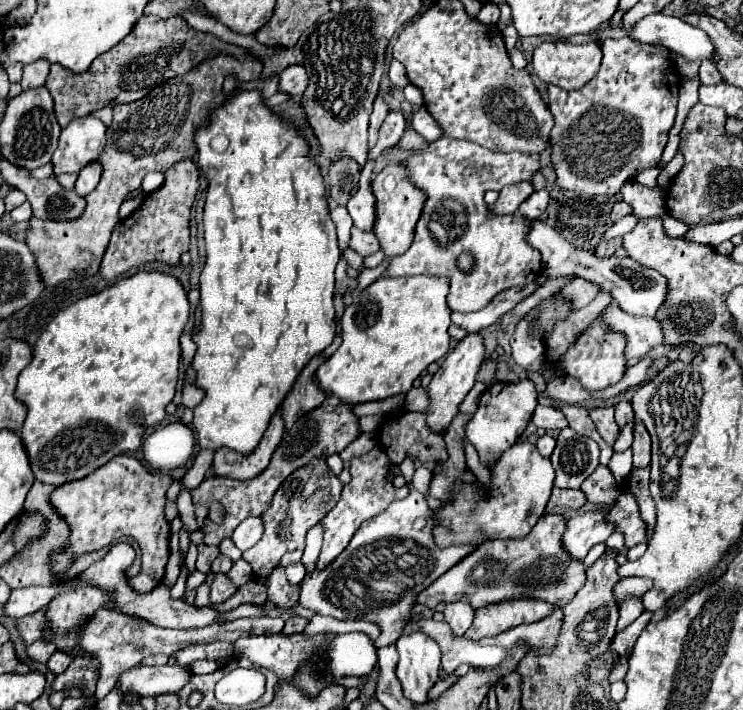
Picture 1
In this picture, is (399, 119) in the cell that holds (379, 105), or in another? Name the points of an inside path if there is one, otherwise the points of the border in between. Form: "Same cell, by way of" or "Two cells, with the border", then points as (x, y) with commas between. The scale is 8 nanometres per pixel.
Two cells, with the border (371, 148), (377, 143), (378, 131), (381, 129), (382, 123), (385, 121), (385, 118), (387, 117), (387, 114), (389, 114), (390, 110)

